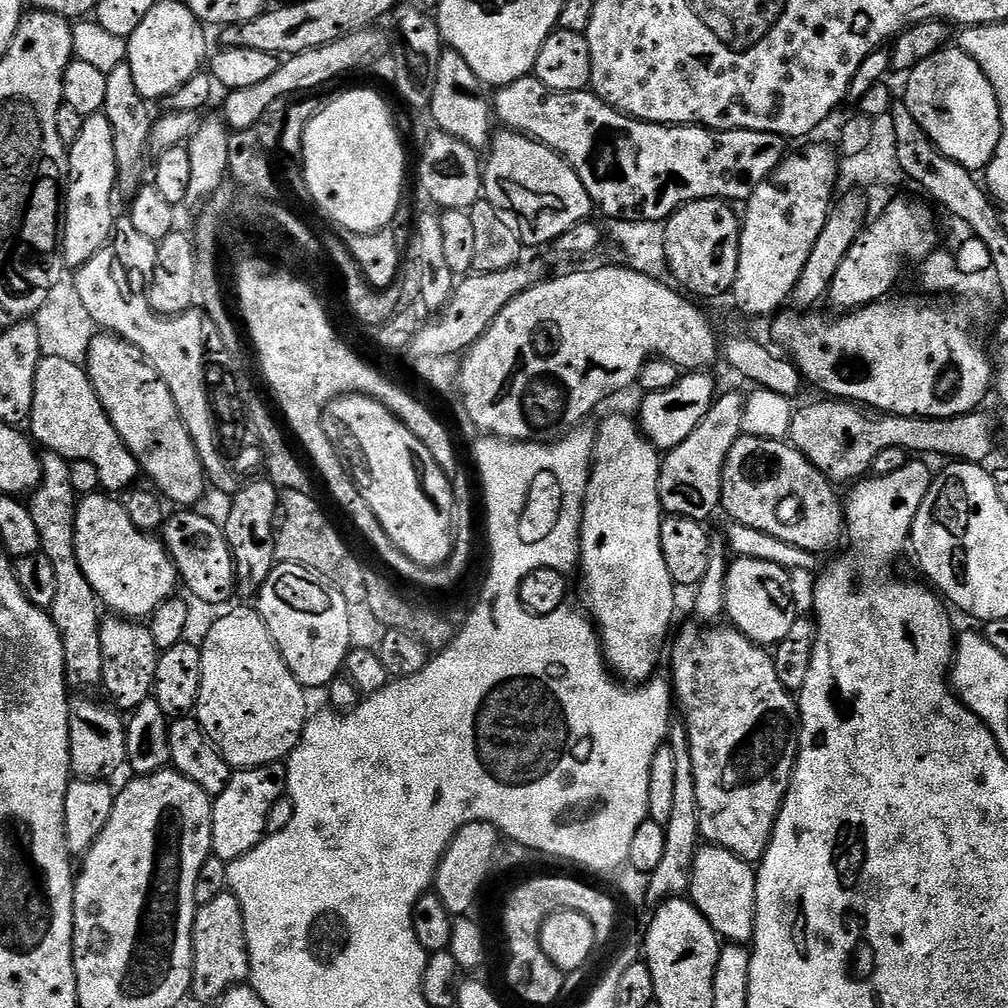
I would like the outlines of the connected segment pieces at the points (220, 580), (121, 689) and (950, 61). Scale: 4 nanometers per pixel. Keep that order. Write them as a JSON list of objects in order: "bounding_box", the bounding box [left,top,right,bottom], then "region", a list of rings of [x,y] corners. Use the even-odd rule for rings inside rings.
[{"bounding_box":[162,510,238,604],"region":[[[176,510],[173,516],[171,513],[164,521],[162,543],[176,568],[179,583],[188,587],[187,595],[193,601],[196,599],[204,604],[224,604],[238,592],[232,551],[224,537],[223,527],[196,511],[200,510]]]},{"bounding_box":[100,618,160,714],"region":[[[124,618],[101,619],[100,637],[104,659],[103,691],[108,691],[109,698],[107,699],[121,713],[130,714],[138,706],[142,706],[142,702],[153,699],[152,687],[154,686],[154,674],[158,670],[160,652],[154,646],[154,638],[150,630],[140,622],[129,622]]]},{"bounding_box":[902,46,1000,174],"region":[[[945,46],[907,73],[906,80],[908,85],[904,88],[902,100],[907,104],[913,118],[917,120],[918,126],[932,140],[937,151],[946,158],[960,163],[973,174],[979,173],[979,168],[980,171],[987,169],[1000,141],[1000,111],[994,86],[990,86],[978,62],[974,62],[974,58],[967,56],[958,46]]]}]

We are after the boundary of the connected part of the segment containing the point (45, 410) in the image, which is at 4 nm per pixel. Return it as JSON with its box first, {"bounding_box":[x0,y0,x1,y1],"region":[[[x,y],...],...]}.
{"bounding_box":[31,356,141,493],"region":[[[44,356],[41,359],[34,378],[31,428],[31,439],[41,449],[57,452],[69,462],[85,460],[92,463],[98,470],[101,489],[109,493],[123,493],[133,487],[137,483],[136,476],[141,475],[139,462],[114,430],[102,402],[98,402],[98,394],[88,380],[87,371],[74,362],[66,362],[66,358]]]}

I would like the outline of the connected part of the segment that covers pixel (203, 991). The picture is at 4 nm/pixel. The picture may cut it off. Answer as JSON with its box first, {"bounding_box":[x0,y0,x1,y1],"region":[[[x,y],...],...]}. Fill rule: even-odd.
{"bounding_box":[191,891,250,1005],"region":[[[232,891],[218,894],[214,902],[197,907],[192,931],[194,970],[191,995],[200,1004],[215,1005],[232,988],[243,985],[250,976],[248,943],[242,906]]]}

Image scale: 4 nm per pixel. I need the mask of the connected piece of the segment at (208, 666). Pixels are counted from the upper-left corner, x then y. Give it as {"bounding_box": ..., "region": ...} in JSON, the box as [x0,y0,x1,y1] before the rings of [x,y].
{"bounding_box":[195,607,310,769],"region":[[[255,607],[236,608],[220,616],[208,628],[200,644],[202,654],[202,686],[196,703],[195,719],[212,739],[212,745],[233,769],[261,768],[281,763],[298,746],[304,725],[310,719],[306,690],[296,681],[286,666],[266,622],[262,622]]]}

